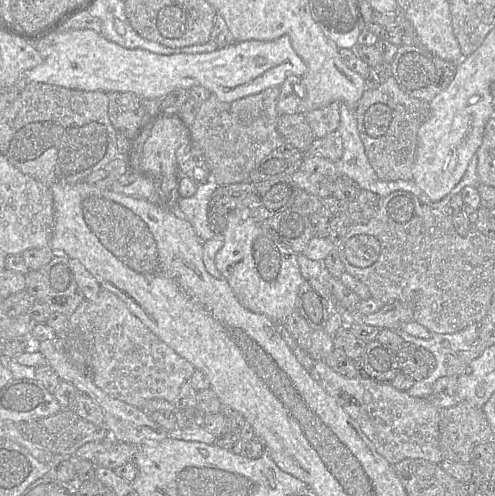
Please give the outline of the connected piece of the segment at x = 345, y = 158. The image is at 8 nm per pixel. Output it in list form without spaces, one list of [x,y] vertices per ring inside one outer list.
[[[341,103],[340,104],[340,122],[338,126],[338,131],[340,133],[343,145],[343,154],[342,157],[335,162],[335,166],[338,172],[338,175],[347,175],[351,179],[353,179],[360,189],[369,190],[376,193],[381,198],[395,192],[395,191],[404,191],[410,192],[415,195],[422,203],[440,210],[445,210],[447,205],[449,204],[450,200],[453,196],[458,193],[461,193],[462,189],[466,186],[475,186],[479,184],[479,178],[477,174],[477,163],[478,159],[476,154],[470,159],[467,170],[463,175],[460,182],[440,201],[433,202],[428,198],[428,196],[417,186],[415,181],[409,180],[397,180],[397,181],[383,181],[379,179],[377,174],[375,173],[374,169],[370,165],[367,155],[365,153],[364,145],[360,139],[358,128],[357,128],[357,120],[354,114],[353,107],[348,106],[347,104]]]

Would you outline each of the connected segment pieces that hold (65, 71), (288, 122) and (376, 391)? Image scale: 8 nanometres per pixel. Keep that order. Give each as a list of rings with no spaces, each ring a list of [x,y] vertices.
[[[82,29],[52,35],[48,55],[41,64],[24,73],[24,82],[44,83],[80,91],[127,92],[136,94],[142,99],[153,100],[161,100],[176,90],[190,90],[195,86],[202,86],[220,101],[233,102],[268,88],[280,87],[288,76],[302,77],[306,70],[306,64],[292,48],[288,35],[273,41],[235,42],[207,53],[161,55],[139,48],[126,49],[106,40],[93,30]]]
[[[303,113],[280,115],[277,130],[283,137],[284,143],[293,145],[301,152],[307,151],[315,139]]]
[[[321,361],[314,363],[310,375],[358,423],[376,451],[391,465],[407,458],[423,459],[435,464],[443,461],[439,447],[442,410],[427,399],[413,397],[406,391],[394,388],[391,383],[380,382],[364,374],[347,378]]]

